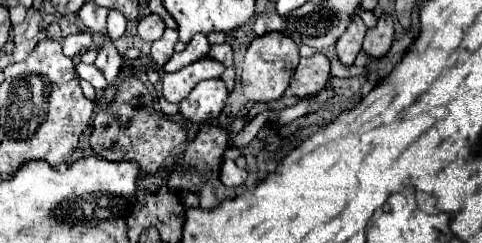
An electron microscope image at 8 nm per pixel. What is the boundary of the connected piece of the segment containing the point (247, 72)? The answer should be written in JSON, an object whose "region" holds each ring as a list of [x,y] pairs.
{"region":[[[272,31],[266,35],[256,37],[244,55],[244,65],[242,65],[242,91],[248,101],[272,101],[284,95],[284,91],[290,85],[290,77],[294,69],[298,67],[298,45],[288,39],[288,35]]]}

